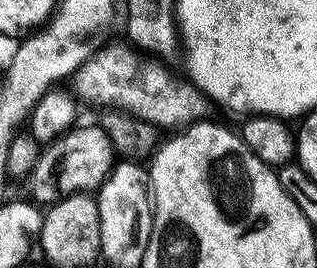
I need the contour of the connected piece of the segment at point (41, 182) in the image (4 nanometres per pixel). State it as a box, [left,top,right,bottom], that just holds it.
[28,127,116,207]

